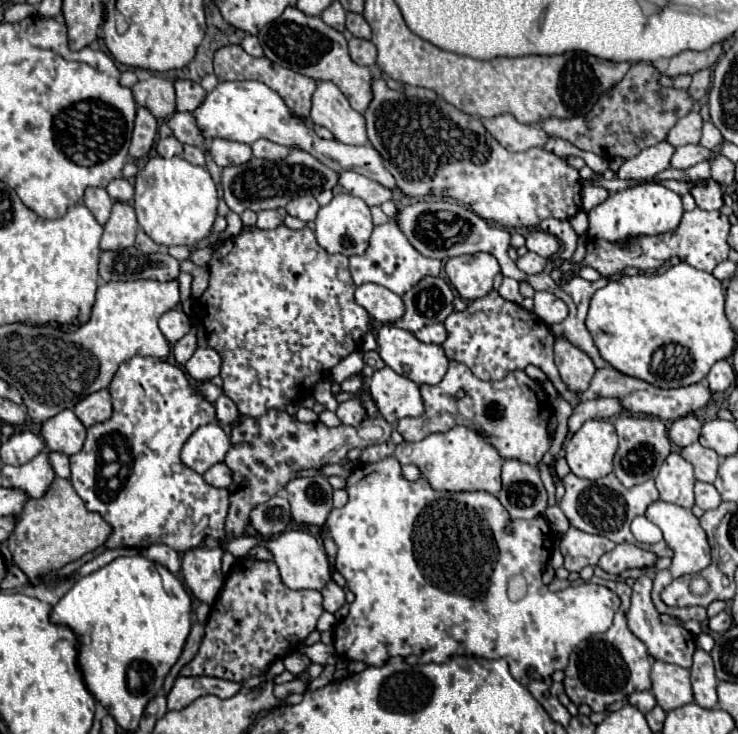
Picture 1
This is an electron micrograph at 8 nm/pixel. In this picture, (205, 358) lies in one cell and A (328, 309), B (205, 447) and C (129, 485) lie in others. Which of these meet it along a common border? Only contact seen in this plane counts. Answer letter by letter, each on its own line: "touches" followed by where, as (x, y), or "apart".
A: touches (220, 357)
B: apart
C: touches (187, 375)

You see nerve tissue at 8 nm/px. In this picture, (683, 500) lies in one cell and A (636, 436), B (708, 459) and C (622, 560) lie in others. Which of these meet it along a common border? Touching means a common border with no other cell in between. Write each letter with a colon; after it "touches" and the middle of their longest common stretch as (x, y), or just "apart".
A: touches (662, 464)
B: touches (689, 462)
C: apart

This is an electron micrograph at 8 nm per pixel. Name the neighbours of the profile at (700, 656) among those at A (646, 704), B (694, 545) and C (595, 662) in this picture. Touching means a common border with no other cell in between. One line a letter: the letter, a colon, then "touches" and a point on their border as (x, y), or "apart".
A: apart
B: apart
C: apart

